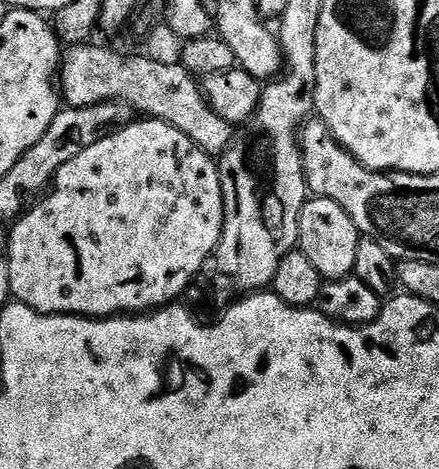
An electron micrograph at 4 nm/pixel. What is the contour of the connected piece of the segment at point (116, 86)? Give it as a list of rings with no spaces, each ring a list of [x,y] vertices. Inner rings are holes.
[[[87,43],[71,45],[62,54],[60,62],[60,97],[71,109],[92,107],[102,101],[121,101],[129,105],[135,114],[146,119],[163,121],[176,131],[184,131],[196,147],[215,159],[229,147],[232,127],[206,103],[199,78],[182,64],[156,63],[146,56],[117,57],[102,45]]]

